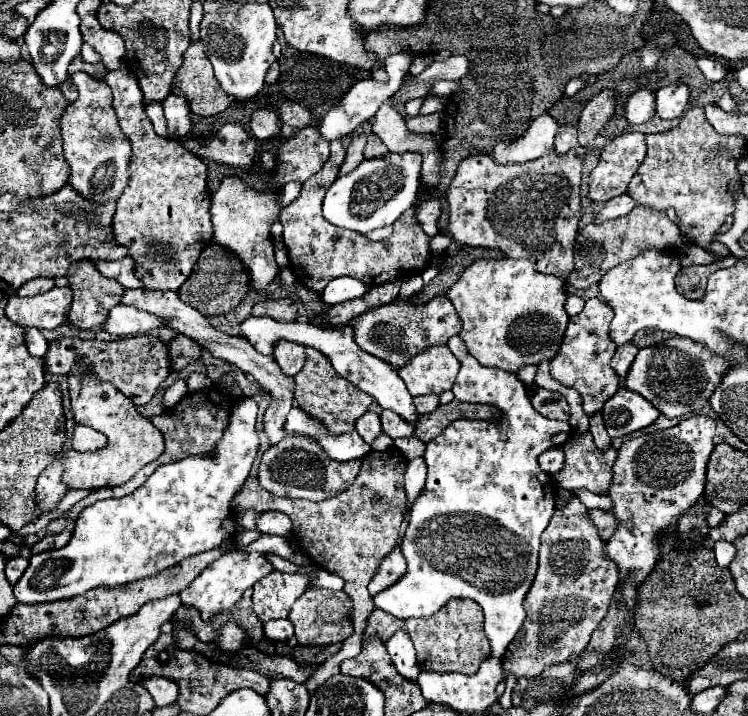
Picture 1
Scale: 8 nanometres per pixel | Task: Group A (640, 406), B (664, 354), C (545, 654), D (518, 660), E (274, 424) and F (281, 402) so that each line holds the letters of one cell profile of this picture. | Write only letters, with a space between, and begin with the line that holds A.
A
B
C D
E F

